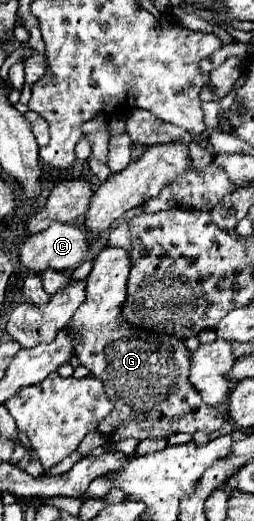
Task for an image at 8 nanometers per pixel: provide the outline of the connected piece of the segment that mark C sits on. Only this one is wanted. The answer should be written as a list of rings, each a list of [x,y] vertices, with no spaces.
[[[54,221],[48,229],[26,237],[20,247],[20,263],[32,273],[40,273],[46,267],[58,271],[76,269],[84,261],[86,249],[86,229]]]

